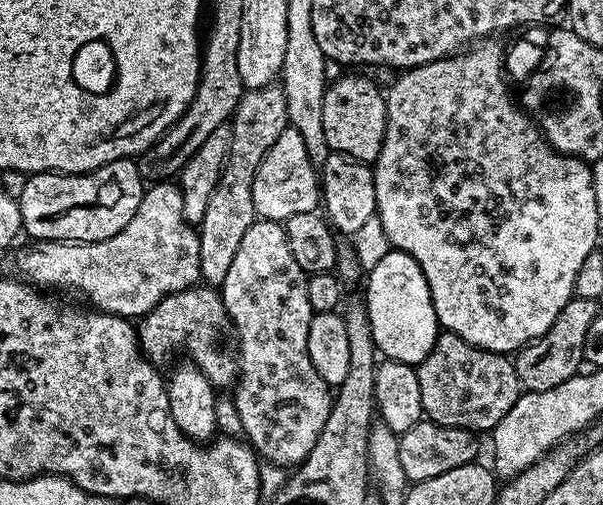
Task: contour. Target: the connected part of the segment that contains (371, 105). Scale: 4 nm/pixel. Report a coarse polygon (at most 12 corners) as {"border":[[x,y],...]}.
{"border":[[342,73],[324,93],[324,141],[373,164],[386,96]]}

